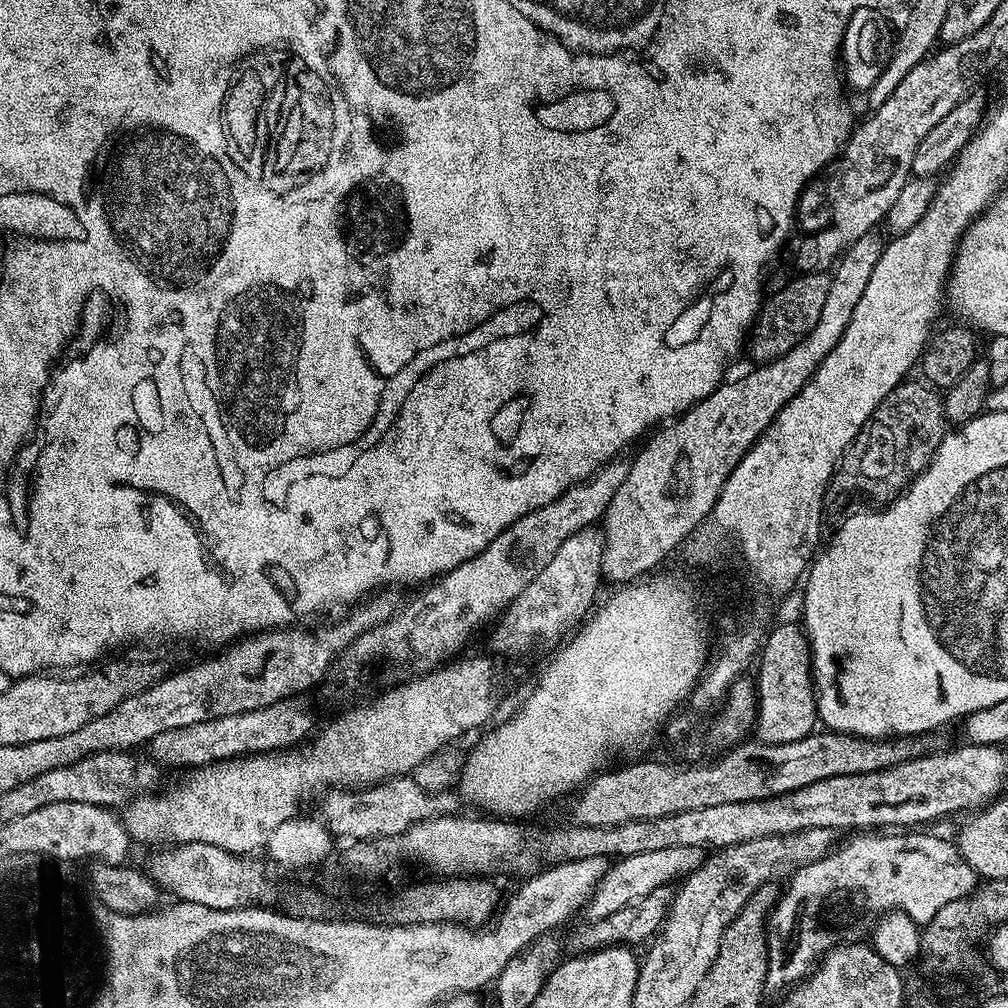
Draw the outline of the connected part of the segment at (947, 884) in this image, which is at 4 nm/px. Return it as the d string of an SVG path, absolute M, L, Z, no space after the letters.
M908 830L903 834L856 834L853 836L856 836L853 840L848 840L845 844L843 841L831 852L827 852L821 860L810 862L805 868L797 868L795 872L791 873L790 879L787 881L787 883L789 882L788 889L783 889L782 895L776 901L776 905L767 919L768 969L766 970L765 989L772 991L773 988L774 991L783 993L785 990L807 980L812 975L816 965L832 949L839 948L841 944L863 941L864 935L867 934L868 936L873 931L874 925L885 913L893 910L904 912L916 925L929 924L934 918L934 914L938 914L938 910L942 910L942 906L950 906L950 902L971 897L970 894L975 890L976 883L978 883L976 872L964 861L955 843L951 839L943 840L940 836L931 836L928 830Z

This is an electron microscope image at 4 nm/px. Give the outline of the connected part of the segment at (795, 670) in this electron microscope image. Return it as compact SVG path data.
M799 623L780 624L765 635L755 672L755 739L762 744L785 744L813 735L818 717L816 689L812 682L812 651L808 648L808 638Z

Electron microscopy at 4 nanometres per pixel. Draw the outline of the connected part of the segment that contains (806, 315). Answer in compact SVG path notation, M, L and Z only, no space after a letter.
M802 272L793 275L789 284L784 284L772 297L763 301L760 314L756 317L755 324L750 329L750 339L747 341L747 351L752 351L756 362L767 362L782 358L810 330L814 330L814 322L822 314L822 306L826 302L826 290L828 289L829 277L823 272Z

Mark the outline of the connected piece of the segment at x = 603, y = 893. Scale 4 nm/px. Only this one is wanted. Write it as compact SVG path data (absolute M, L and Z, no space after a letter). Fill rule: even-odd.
M684 846L666 847L661 850L647 851L644 854L621 857L609 865L607 874L603 876L592 892L586 905L587 917L594 920L609 917L615 911L622 910L627 903L645 894L650 894L651 890L669 886L676 882L674 881L676 878L678 878L677 880L686 878L700 867L705 858L705 851L701 847Z

